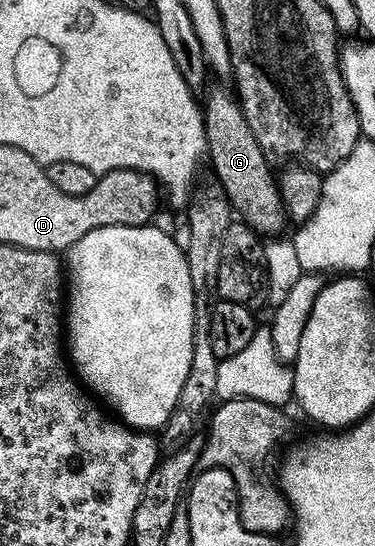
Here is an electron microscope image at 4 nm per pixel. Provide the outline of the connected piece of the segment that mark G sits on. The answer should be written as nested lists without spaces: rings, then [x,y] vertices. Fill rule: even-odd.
[[[217,84],[213,91],[210,89],[203,98],[203,117],[205,120],[205,148],[207,162],[213,165],[212,176],[225,193],[226,200],[239,215],[240,221],[257,231],[258,235],[277,234],[287,226],[285,205],[277,187],[275,172],[269,168],[270,159],[259,148],[251,128],[241,111],[230,87]],[[209,94],[209,95],[208,95]],[[241,213],[241,214],[239,214]]]

